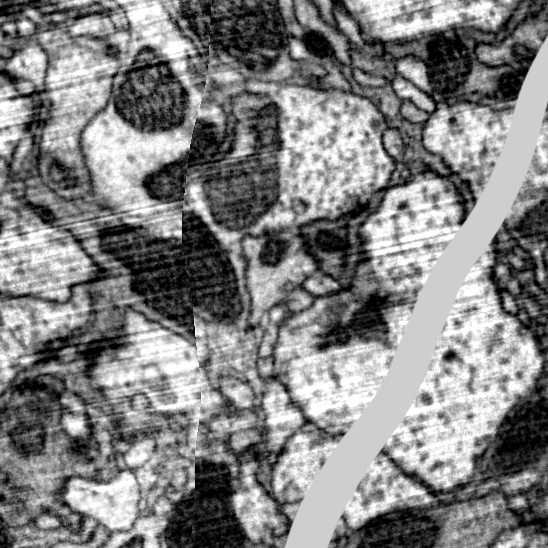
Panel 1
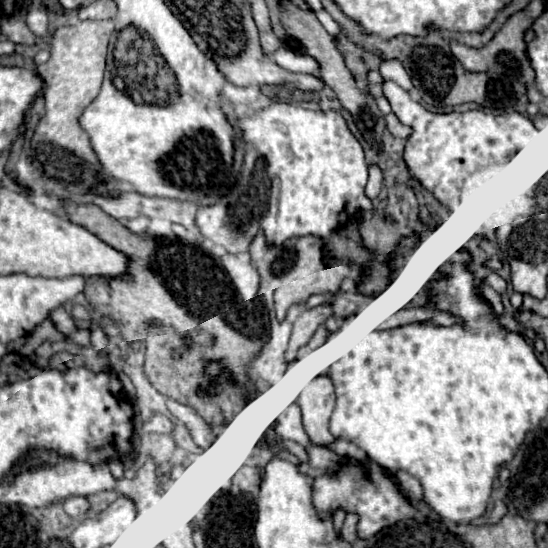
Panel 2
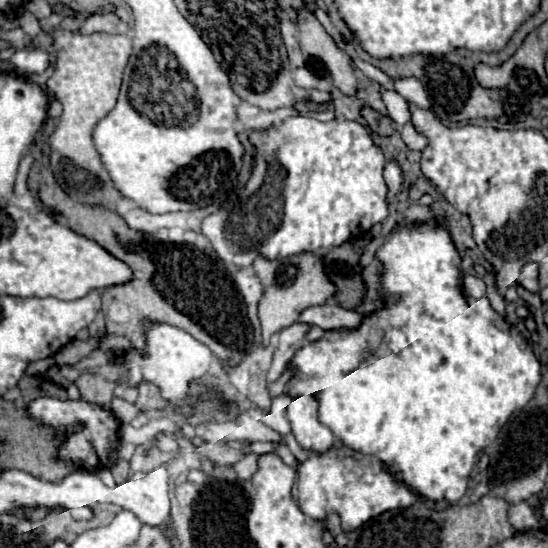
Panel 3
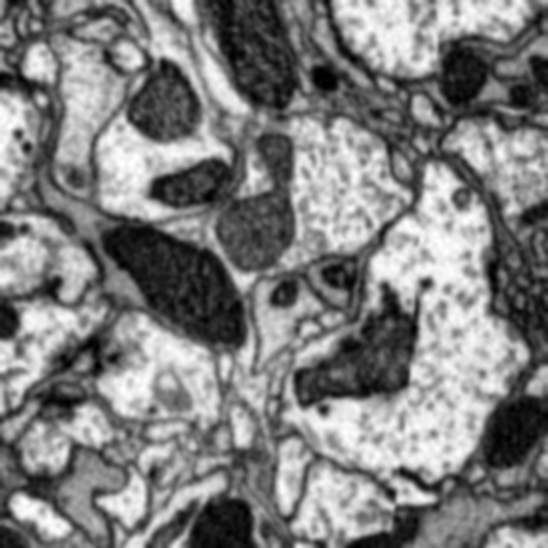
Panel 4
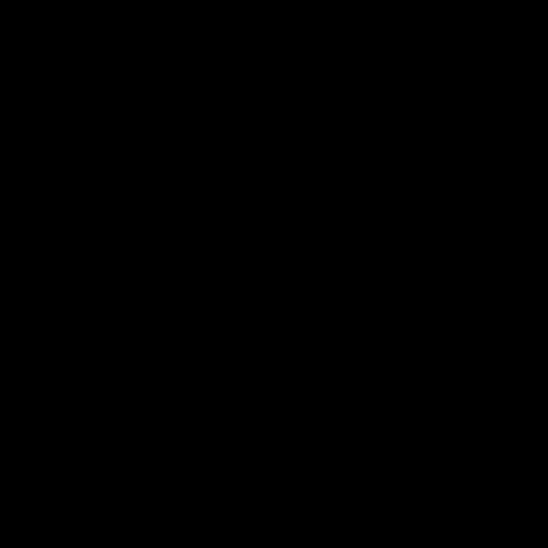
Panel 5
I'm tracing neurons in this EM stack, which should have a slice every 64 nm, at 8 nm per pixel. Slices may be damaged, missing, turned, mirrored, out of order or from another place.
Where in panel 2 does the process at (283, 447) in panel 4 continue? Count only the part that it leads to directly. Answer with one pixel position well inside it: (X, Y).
(317, 397)

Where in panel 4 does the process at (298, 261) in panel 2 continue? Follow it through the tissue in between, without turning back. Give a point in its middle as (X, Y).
(278, 306)

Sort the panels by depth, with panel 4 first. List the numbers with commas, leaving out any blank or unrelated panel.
4, 1, 3, 2

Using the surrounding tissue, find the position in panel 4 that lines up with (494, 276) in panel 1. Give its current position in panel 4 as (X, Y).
(480, 271)

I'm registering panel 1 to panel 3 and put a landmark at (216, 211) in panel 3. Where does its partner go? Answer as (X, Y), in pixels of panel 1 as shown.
(206, 181)

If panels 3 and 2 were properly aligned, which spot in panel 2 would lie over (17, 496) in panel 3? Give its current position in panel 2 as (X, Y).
(27, 478)

